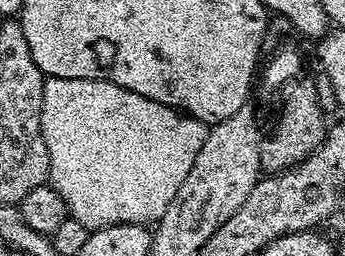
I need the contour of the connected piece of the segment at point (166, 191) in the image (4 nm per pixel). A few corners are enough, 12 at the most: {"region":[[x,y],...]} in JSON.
{"region":[[46,78],[48,182],[90,229],[156,224],[206,124]]}

